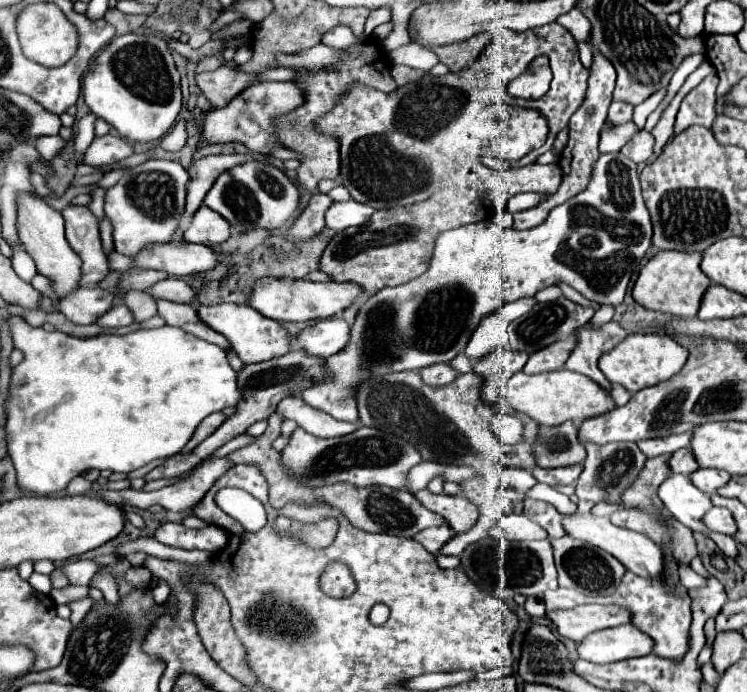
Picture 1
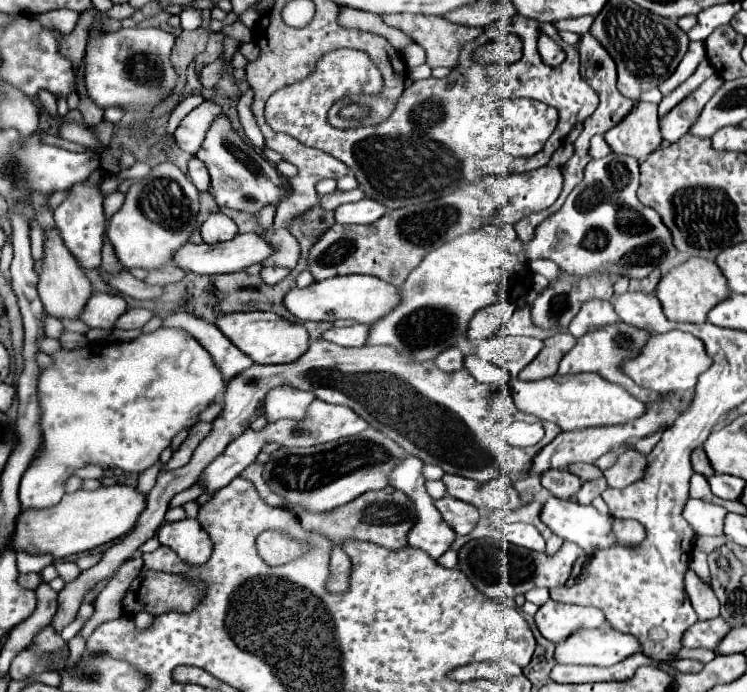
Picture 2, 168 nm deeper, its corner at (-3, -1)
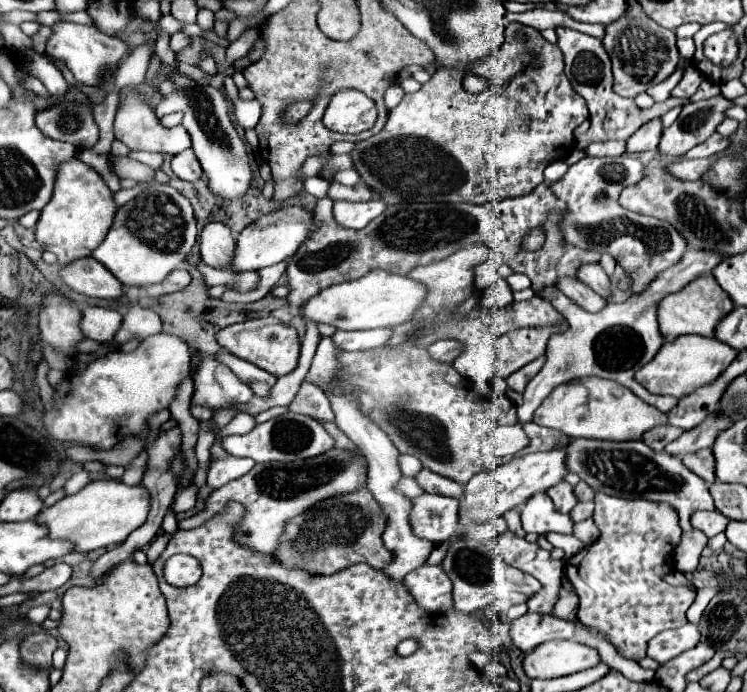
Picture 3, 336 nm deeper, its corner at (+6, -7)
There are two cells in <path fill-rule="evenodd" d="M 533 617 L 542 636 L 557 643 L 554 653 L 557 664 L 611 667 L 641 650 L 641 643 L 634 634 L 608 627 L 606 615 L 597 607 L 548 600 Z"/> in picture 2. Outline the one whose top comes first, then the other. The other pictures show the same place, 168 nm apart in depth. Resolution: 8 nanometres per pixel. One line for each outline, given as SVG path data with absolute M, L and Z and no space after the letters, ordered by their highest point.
M554 600L540 606L533 616L542 636L554 643L565 641L570 634L582 629L608 627L601 609L591 606L566 605Z
M611 627L582 629L557 643L554 660L557 664L611 667L640 650L634 634Z

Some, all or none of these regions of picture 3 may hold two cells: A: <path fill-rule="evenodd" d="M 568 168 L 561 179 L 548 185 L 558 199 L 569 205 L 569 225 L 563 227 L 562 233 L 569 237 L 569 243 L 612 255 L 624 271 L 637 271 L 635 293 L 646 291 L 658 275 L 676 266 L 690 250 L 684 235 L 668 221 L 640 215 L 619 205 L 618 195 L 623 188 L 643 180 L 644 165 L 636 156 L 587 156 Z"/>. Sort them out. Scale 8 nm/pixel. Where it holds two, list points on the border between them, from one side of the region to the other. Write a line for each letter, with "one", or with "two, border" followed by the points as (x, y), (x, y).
A: one

